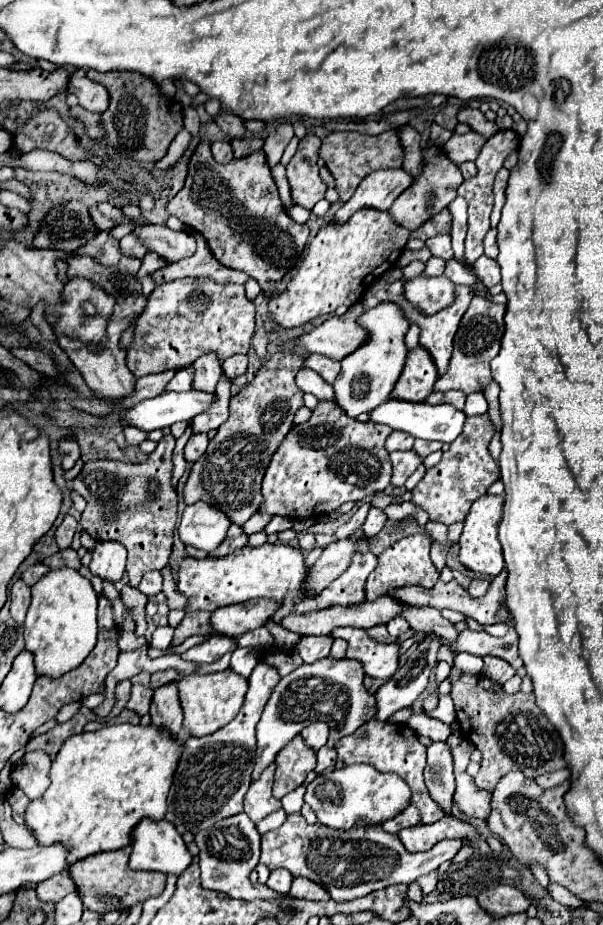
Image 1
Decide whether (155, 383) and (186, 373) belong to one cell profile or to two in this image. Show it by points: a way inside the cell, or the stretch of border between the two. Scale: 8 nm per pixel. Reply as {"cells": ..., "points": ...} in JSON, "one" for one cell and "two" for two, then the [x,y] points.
{"cells":"two","points":[[165,391],[167,385],[172,381],[172,378],[174,378],[174,376],[176,375],[176,371]]}

